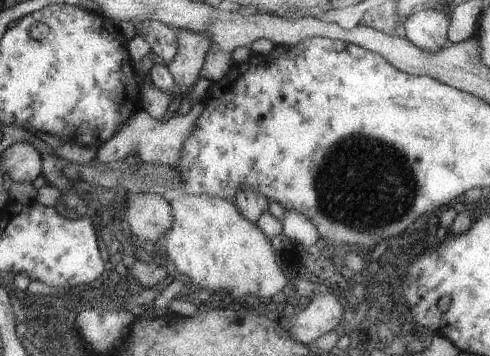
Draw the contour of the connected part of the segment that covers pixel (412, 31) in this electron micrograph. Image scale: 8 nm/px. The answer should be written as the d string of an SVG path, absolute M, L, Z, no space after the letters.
M435 5L414 10L403 19L405 39L425 52L437 52L447 44L448 14Z

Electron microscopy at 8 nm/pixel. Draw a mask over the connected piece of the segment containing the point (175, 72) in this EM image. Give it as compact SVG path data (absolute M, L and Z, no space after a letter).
M177 29L177 52L166 67L173 77L175 91L183 97L192 90L195 80L199 77L199 68L203 64L207 50L207 34Z

